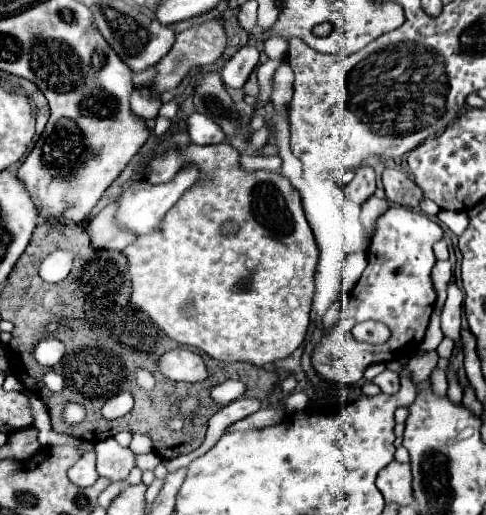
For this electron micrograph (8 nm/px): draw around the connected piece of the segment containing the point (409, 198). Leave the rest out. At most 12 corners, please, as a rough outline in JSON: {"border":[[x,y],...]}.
{"border":[[385,167],[391,203],[419,207],[423,191],[405,171]]}

